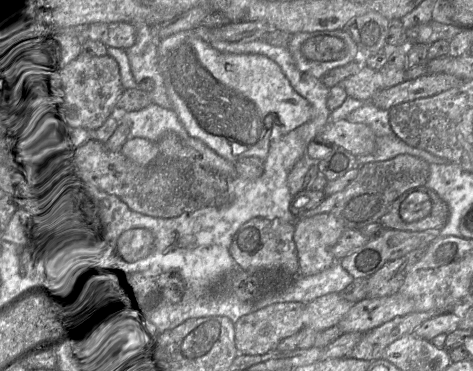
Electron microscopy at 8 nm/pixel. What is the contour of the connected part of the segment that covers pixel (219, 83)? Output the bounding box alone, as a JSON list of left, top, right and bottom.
[157,30,311,163]

